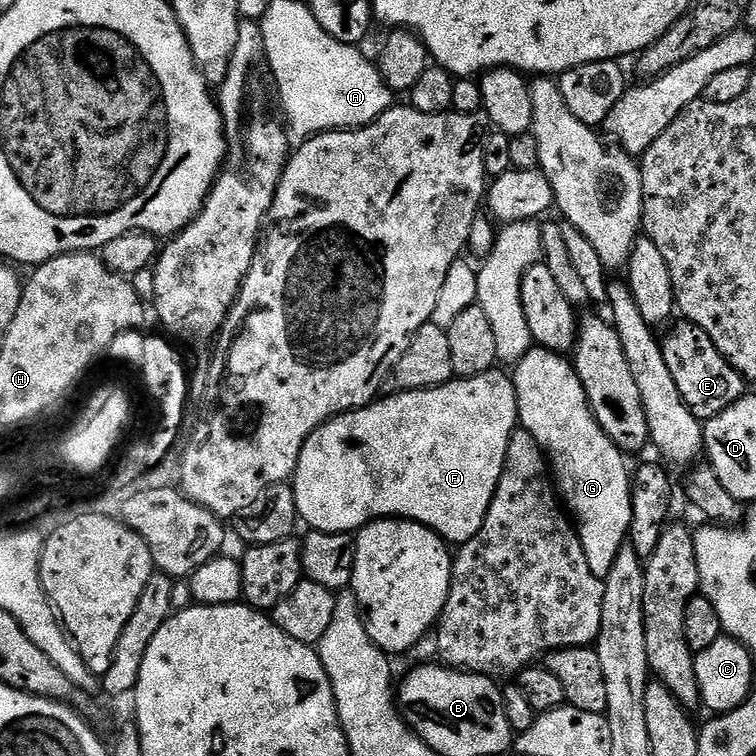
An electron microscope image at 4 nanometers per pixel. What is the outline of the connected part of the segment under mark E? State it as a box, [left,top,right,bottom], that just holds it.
[662,322,746,422]

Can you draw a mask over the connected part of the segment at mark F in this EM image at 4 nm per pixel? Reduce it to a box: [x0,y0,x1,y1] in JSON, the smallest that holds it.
[294,370,518,545]

